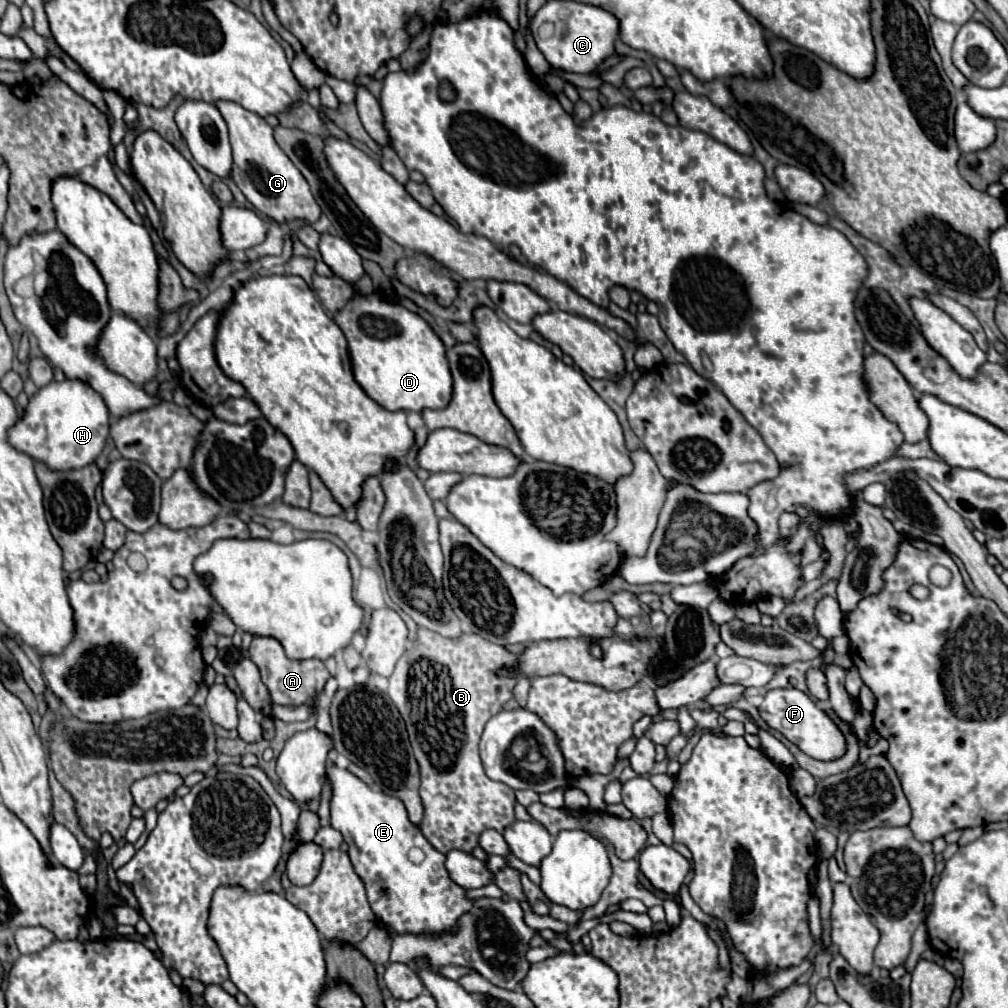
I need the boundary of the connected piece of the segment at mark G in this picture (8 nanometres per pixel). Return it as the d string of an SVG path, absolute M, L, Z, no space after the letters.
M221 101L215 103L221 111L227 127L233 149L233 181L243 191L247 201L265 217L283 225L287 221L303 221L315 223L321 217L321 207L311 195L309 183L301 175L301 171L291 163L291 159L277 147L273 139L273 127L267 125L263 117L257 113L245 111L237 103Z

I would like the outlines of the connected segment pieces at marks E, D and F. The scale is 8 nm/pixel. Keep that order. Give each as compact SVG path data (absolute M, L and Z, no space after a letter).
M327 765L327 775L333 783L331 825L349 845L351 863L365 883L377 921L399 935L455 935L461 917L473 909L473 899L449 877L445 855L425 839L419 825L409 821L403 801L377 793L347 769Z
M355 295L335 315L347 337L353 373L363 391L389 411L445 409L453 397L453 377L447 351L435 331L417 313L379 297Z
M773 689L765 695L765 701L759 705L761 717L769 727L783 733L791 743L795 743L803 753L819 761L837 761L847 753L847 741L837 723L815 705L815 701L799 689Z

